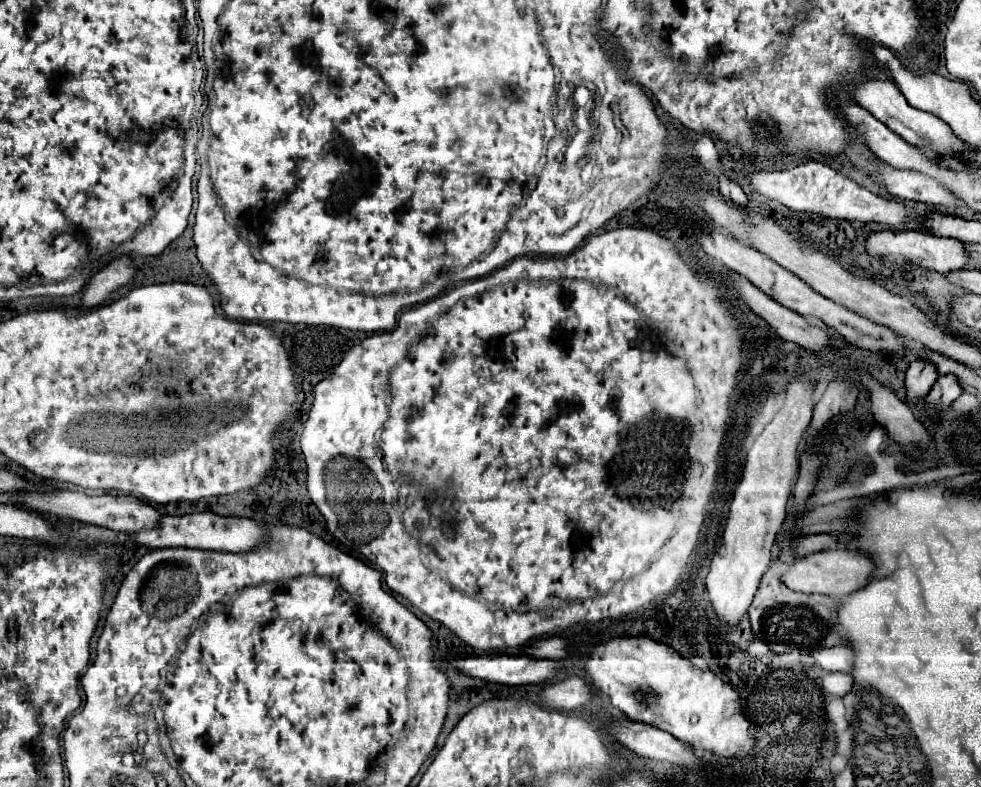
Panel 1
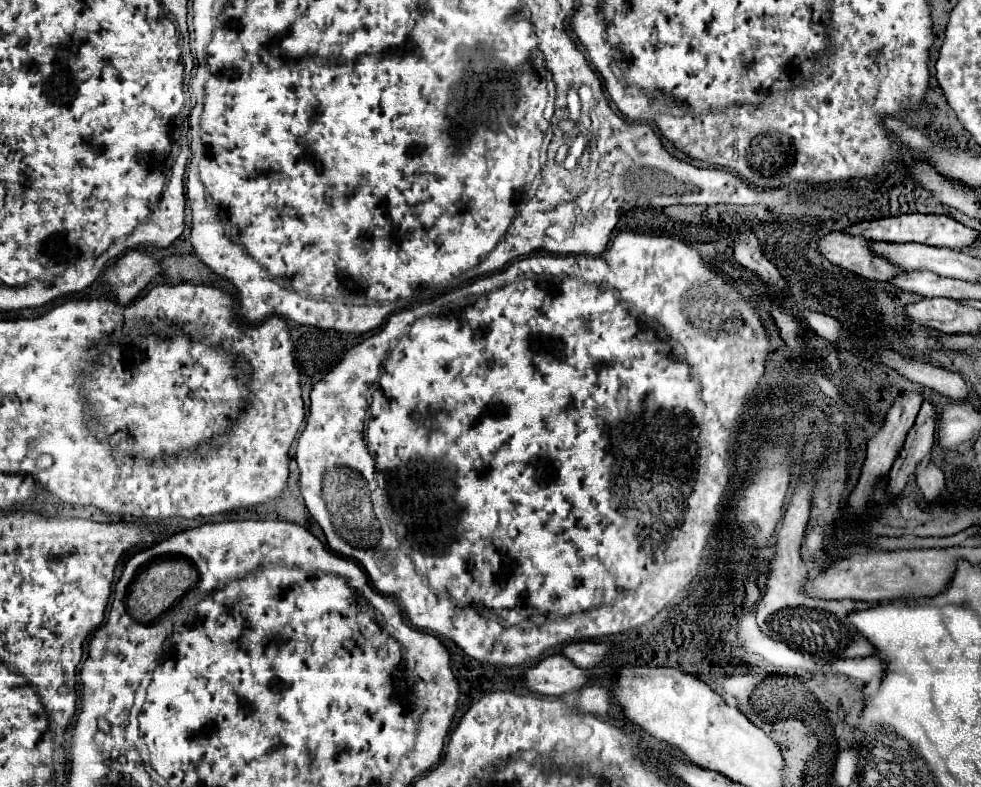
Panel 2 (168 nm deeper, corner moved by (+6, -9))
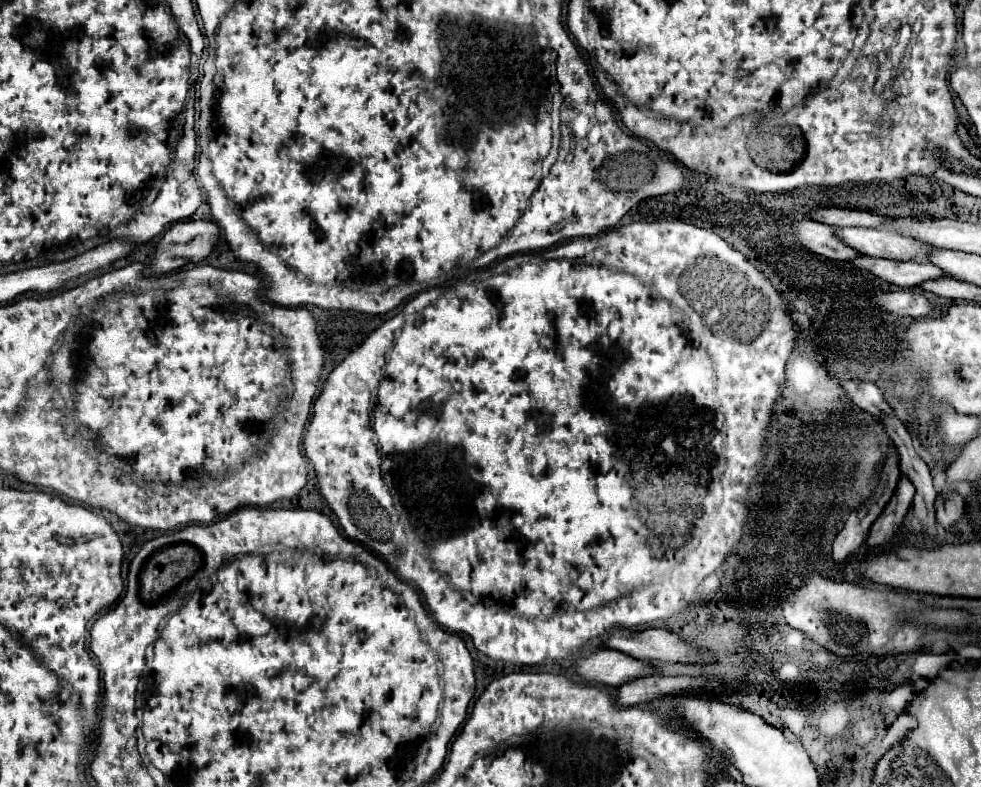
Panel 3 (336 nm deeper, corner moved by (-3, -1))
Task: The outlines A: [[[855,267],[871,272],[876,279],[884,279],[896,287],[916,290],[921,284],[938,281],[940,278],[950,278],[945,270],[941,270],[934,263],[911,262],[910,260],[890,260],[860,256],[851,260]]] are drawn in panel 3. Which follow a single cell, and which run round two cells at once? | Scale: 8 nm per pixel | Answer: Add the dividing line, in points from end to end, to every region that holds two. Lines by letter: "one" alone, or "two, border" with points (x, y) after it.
A: one

